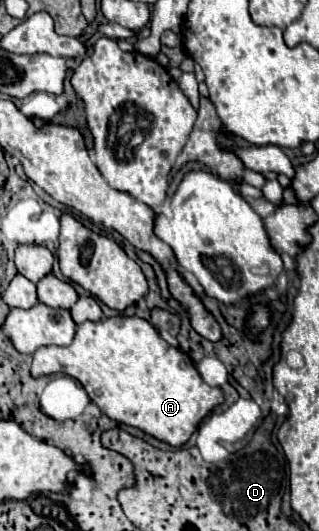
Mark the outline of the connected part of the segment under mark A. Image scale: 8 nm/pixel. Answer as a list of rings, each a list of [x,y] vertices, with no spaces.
[[[108,317],[98,321],[86,321],[76,327],[74,341],[66,347],[48,345],[40,347],[34,353],[34,361],[30,367],[32,377],[44,377],[52,371],[62,371],[82,383],[92,403],[98,405],[102,413],[106,413],[110,419],[136,427],[158,441],[164,441],[172,447],[182,447],[192,437],[192,433],[198,429],[200,421],[212,413],[212,409],[220,403],[224,403],[224,393],[218,387],[210,387],[202,381],[198,369],[194,367],[192,359],[182,353],[180,349],[168,345],[158,331],[140,317]]]

